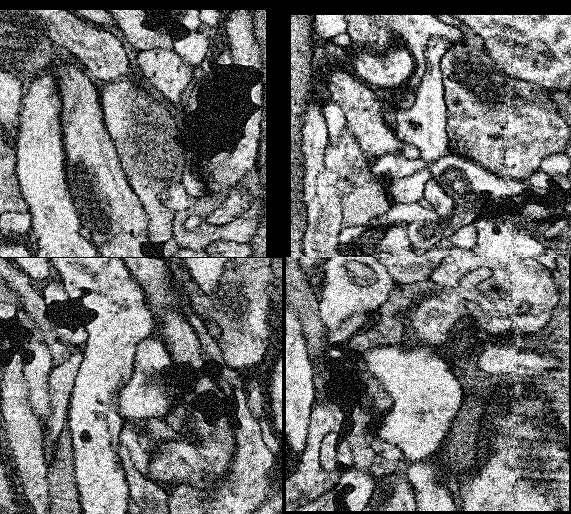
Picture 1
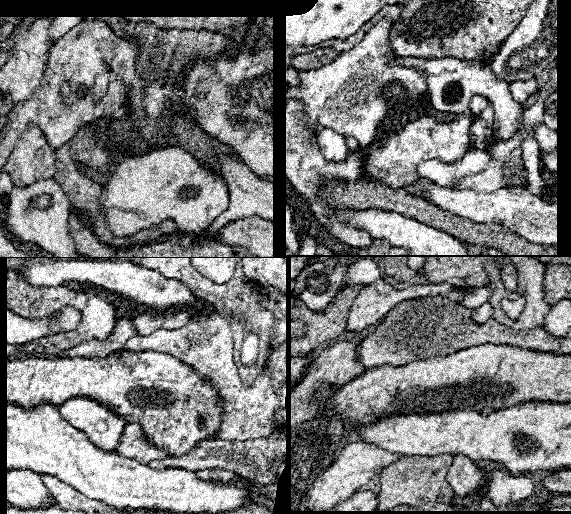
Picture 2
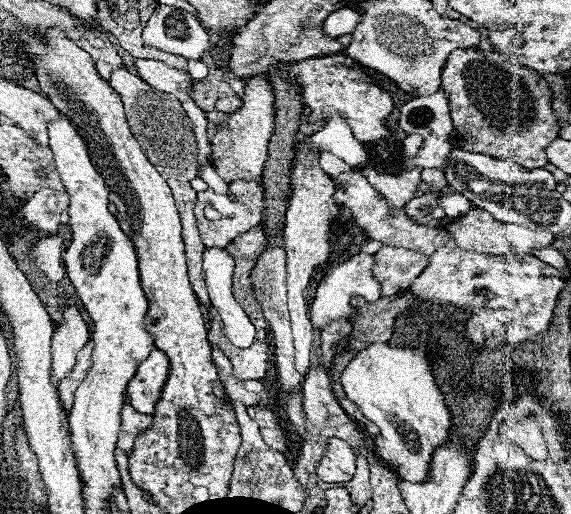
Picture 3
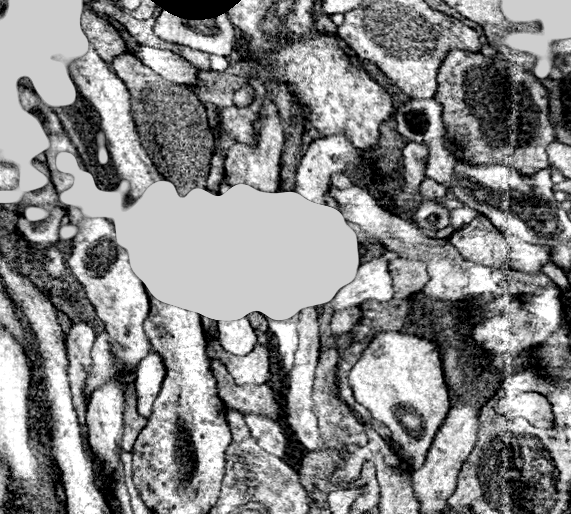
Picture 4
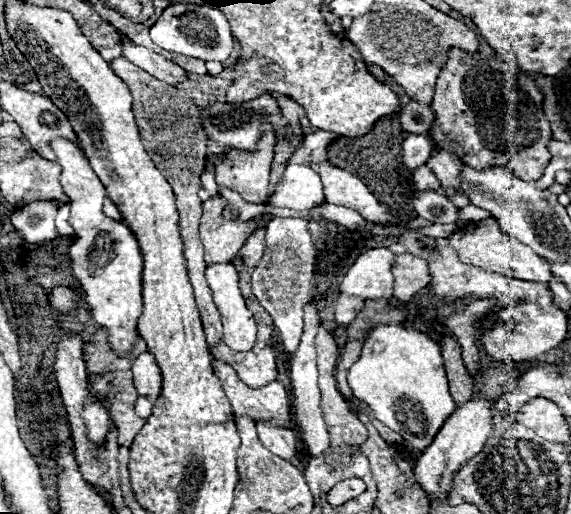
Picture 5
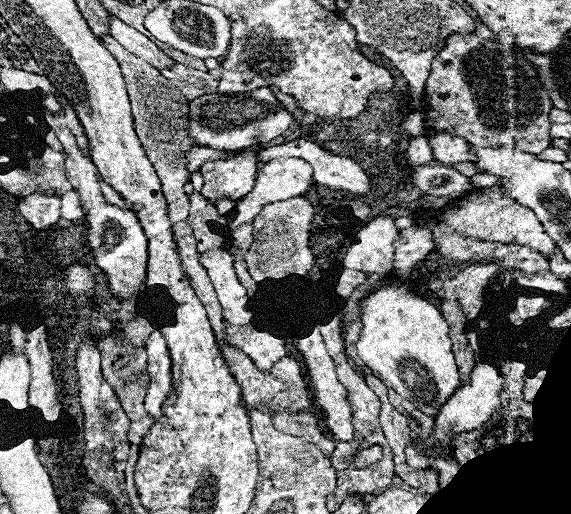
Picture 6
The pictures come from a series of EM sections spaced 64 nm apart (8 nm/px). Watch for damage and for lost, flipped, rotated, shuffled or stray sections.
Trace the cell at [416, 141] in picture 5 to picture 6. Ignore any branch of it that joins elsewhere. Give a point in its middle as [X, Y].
[416, 125]

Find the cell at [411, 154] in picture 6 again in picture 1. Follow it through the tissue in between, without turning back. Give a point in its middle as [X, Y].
[442, 203]

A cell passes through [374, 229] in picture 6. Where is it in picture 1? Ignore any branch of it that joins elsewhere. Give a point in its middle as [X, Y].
[341, 298]

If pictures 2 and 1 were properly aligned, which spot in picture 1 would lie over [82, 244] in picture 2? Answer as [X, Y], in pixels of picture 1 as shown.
[340, 323]

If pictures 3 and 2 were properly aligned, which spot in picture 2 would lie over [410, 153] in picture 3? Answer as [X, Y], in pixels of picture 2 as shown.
[490, 110]

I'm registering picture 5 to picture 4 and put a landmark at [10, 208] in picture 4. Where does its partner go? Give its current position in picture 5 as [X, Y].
[11, 201]

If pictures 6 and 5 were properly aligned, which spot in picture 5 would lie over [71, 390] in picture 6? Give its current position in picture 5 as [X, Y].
[56, 400]

